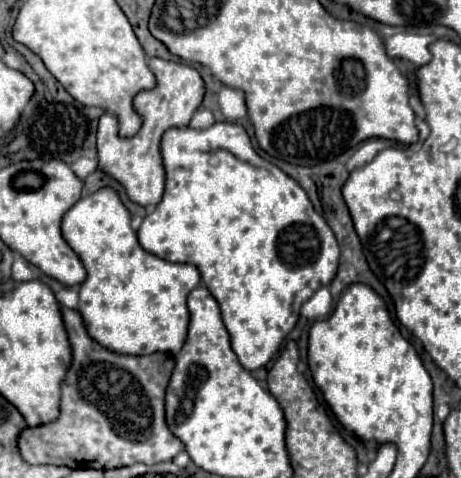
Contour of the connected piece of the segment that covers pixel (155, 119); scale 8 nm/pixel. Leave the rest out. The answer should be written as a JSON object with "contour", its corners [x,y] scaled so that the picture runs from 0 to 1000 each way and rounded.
{"contour":[[[325,121],[321,126],[325,146],[343,163],[338,184],[308,188],[291,205],[291,226],[312,247],[308,268],[295,285],[265,289],[256,280],[256,251],[247,238],[230,234],[217,247],[213,259],[213,331],[217,331],[217,356],[247,368],[278,402],[282,418],[304,431],[334,431],[347,423],[360,381],[360,360],[351,343],[347,322],[347,289],[351,280],[373,264],[408,264],[416,251],[416,238],[430,230],[443,205],[443,167],[434,151],[403,134],[351,126],[351,121]]]}

